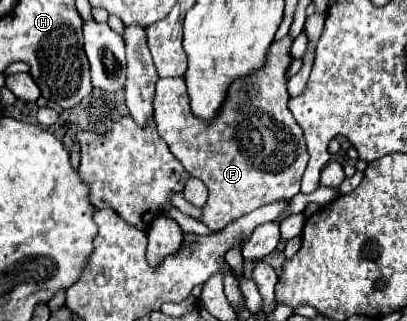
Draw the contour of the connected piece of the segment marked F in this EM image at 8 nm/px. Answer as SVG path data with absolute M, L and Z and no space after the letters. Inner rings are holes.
M291 35L271 43L267 65L263 65L259 73L251 73L251 77L231 83L223 109L215 121L199 121L199 117L191 113L183 77L159 79L157 83L153 103L157 131L185 171L207 185L209 199L207 205L201 207L201 223L211 231L223 229L227 223L265 203L291 199L299 193L309 155L303 131L287 107L291 97L285 73L293 61L291 45Z

